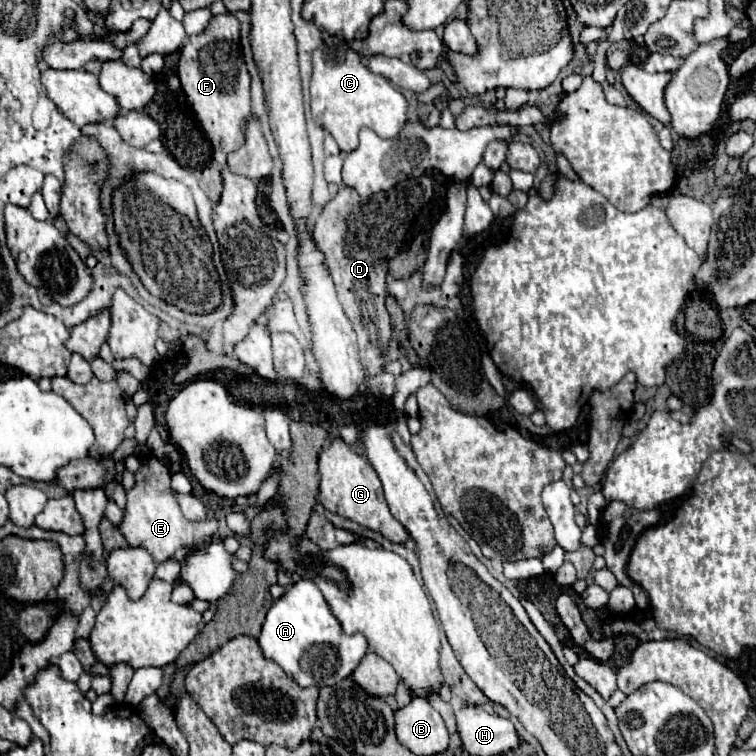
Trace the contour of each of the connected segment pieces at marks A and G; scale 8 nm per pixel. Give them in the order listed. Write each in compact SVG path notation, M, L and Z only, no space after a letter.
M297 580L271 606L263 622L259 646L265 658L277 662L299 686L333 686L353 674L357 664L369 652L365 636L345 634L339 620L333 616L321 590L313 580Z
M337 438L327 448L323 448L319 456L319 474L321 474L319 502L325 506L325 510L349 518L351 522L357 522L363 528L375 530L395 544L405 544L409 540L405 528L389 512L389 506L383 498L379 476L361 454L351 450L351 446L347 446Z

